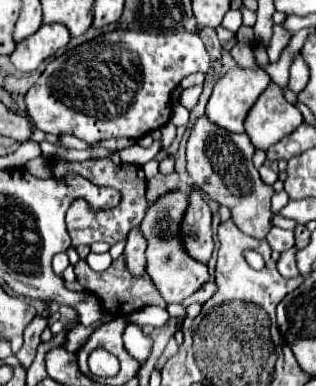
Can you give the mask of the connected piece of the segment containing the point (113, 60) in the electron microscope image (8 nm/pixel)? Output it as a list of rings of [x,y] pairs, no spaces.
[[[116,29],[86,41],[64,55],[52,59],[34,87],[24,95],[26,111],[36,129],[44,133],[72,133],[86,143],[98,143],[112,137],[140,139],[142,135],[160,129],[170,119],[170,93],[178,83],[196,71],[206,73],[210,69],[210,57],[202,39],[196,33],[174,35],[150,35],[142,31]]]

